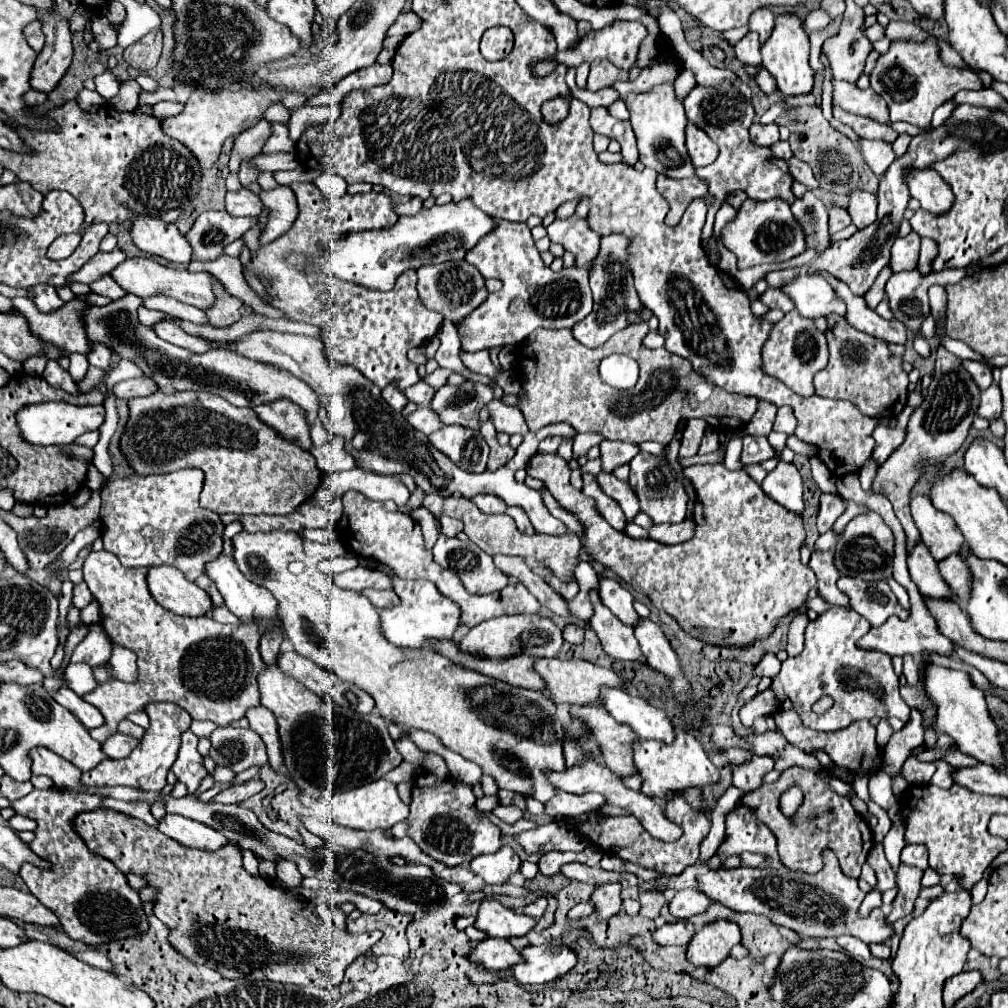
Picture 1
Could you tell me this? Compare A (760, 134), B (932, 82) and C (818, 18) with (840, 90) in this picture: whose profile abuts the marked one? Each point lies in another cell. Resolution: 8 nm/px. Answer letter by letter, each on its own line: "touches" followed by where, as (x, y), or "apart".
A: apart
B: touches (883, 100)
C: apart

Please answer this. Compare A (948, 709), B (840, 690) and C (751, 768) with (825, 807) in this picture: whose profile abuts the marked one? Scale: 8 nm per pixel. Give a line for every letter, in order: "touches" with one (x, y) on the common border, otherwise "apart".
A: apart
B: apart
C: touches (753, 791)

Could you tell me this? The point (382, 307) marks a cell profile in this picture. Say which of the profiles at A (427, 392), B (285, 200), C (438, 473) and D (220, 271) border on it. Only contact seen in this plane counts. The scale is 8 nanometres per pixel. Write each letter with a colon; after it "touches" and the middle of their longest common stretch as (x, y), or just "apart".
A: touches (411, 385)
B: touches (293, 221)
C: touches (348, 365)
D: touches (276, 308)

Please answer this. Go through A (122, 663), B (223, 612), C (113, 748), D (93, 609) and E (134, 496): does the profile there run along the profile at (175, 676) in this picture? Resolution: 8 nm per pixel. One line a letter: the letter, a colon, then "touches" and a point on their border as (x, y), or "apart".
A: touches (137, 664)
B: touches (221, 622)
C: touches (108, 736)
D: touches (99, 610)
E: touches (123, 564)

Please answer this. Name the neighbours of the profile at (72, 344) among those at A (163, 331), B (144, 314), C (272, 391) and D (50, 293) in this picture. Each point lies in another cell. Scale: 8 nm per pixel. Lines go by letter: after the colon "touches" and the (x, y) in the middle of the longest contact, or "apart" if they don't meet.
A: apart
B: apart
C: touches (83, 328)
D: touches (42, 310)

